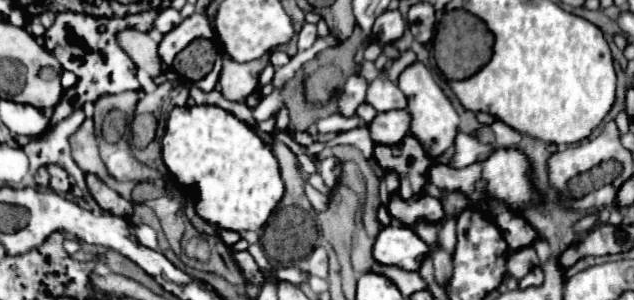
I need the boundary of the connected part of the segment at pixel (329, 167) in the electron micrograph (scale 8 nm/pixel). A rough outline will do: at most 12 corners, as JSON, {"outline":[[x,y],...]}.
{"outline":[[335,157],[319,161],[317,169],[329,189],[339,183],[341,161]]}

